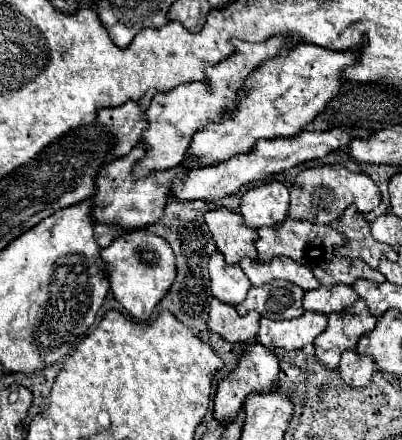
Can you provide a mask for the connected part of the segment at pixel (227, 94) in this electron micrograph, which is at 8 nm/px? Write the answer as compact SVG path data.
M274 36L264 42L244 42L238 38L232 38L236 46L236 54L230 56L230 60L222 60L216 66L206 66L208 86L202 82L190 82L176 86L172 92L158 92L150 108L146 110L146 122L148 126L142 130L140 144L146 148L146 156L134 164L134 176L146 178L154 170L170 170L184 162L186 146L190 144L190 138L194 136L194 130L202 126L202 122L210 122L210 118L218 118L226 106L234 106L234 94L242 88L246 76L260 66L264 60L274 58L282 48L294 46L298 40L290 36Z

